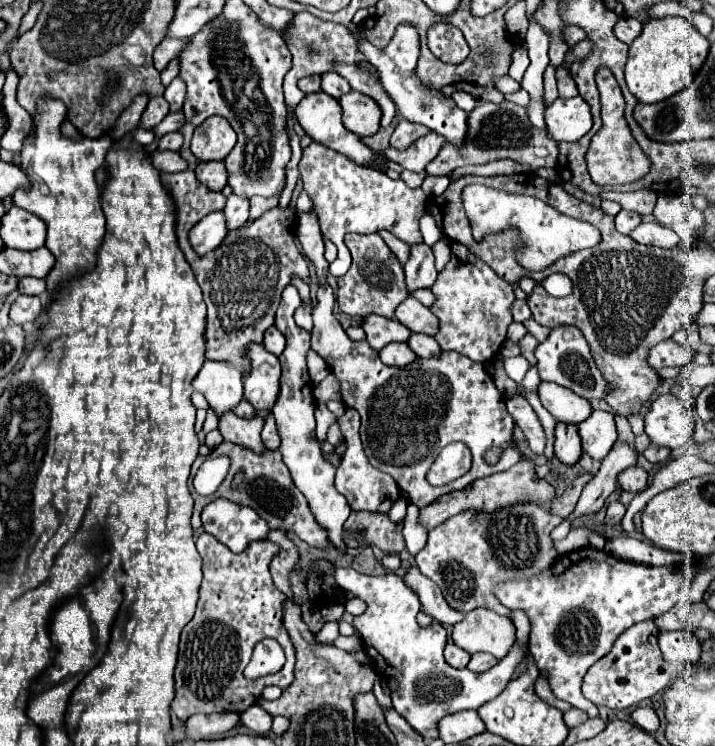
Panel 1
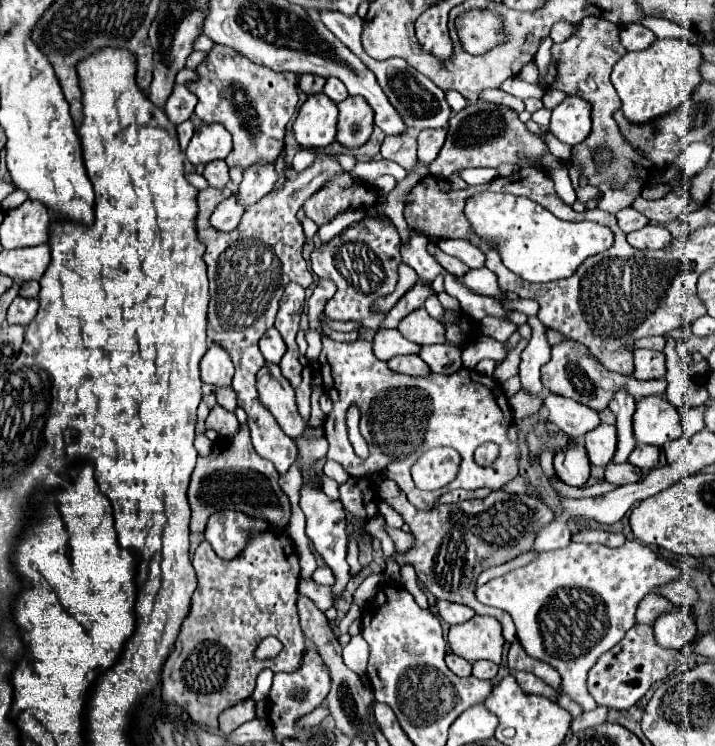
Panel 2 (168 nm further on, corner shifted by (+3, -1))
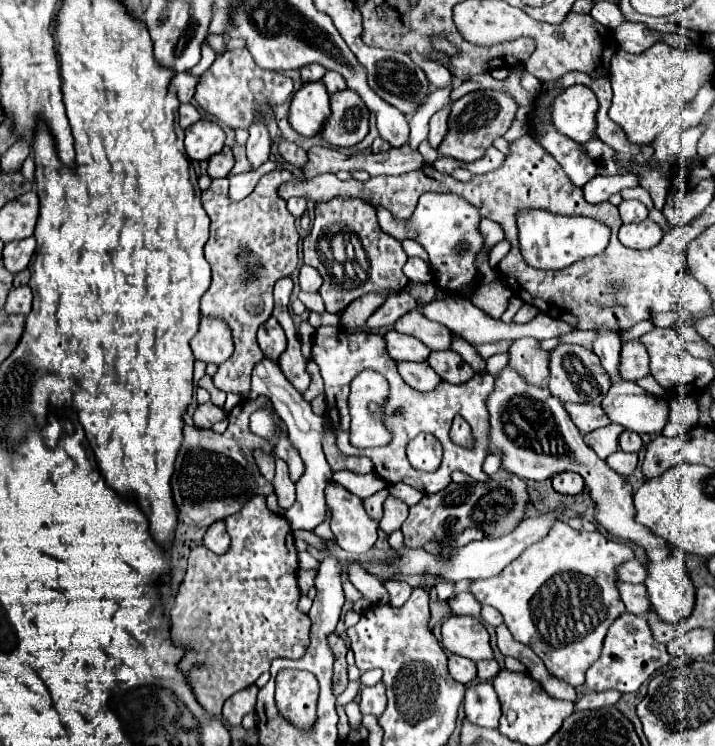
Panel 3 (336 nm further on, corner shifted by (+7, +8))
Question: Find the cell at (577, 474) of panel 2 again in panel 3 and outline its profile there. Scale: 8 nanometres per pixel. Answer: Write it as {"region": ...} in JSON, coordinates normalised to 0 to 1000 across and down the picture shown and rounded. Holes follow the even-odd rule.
{"region":[[[783,634],[772,642],[772,653],[778,661],[789,666],[806,666],[808,661],[817,658],[817,645],[806,634]]]}

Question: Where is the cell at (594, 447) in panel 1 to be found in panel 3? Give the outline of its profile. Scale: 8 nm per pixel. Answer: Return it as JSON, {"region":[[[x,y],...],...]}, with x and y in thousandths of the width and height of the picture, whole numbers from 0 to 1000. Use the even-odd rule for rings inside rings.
{"region":[[[853,567],[845,575],[834,575],[822,583],[817,583],[817,594],[839,613],[848,615],[856,605],[864,605],[864,583],[870,580],[870,572],[862,567]]]}

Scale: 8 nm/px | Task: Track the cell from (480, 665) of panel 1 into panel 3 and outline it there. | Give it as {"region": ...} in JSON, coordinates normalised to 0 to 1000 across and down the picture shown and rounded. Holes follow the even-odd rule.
{"region":[[[691,883],[669,886],[666,894],[669,894],[669,910],[674,910],[674,913],[688,913],[699,902],[699,891]]]}

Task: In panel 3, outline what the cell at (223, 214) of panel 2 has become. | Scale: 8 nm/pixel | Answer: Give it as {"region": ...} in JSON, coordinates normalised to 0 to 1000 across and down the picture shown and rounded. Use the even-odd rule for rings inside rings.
{"region":[[[372,216],[369,221],[364,221],[361,227],[352,227],[352,229],[344,229],[344,232],[333,232],[333,235],[322,235],[322,267],[324,269],[336,269],[341,264],[347,264],[358,245],[364,243],[364,237],[369,237],[375,229],[392,224],[389,218],[383,216]]]}

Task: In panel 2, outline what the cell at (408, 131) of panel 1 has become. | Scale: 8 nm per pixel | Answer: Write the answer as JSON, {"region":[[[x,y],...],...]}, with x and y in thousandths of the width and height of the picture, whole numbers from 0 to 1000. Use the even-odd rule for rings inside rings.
{"region":[[[571,177],[540,182],[537,190],[534,190],[534,204],[531,206],[534,206],[534,212],[557,217],[562,225],[568,225],[568,231],[573,231],[585,220],[582,185],[573,182]]]}

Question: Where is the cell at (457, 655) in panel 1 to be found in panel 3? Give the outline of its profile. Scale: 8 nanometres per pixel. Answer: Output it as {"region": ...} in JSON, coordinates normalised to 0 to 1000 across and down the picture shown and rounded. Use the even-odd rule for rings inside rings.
{"region":[[[629,878],[627,881],[627,897],[629,897],[629,905],[646,918],[657,918],[666,910],[666,889],[655,886],[652,881]]]}

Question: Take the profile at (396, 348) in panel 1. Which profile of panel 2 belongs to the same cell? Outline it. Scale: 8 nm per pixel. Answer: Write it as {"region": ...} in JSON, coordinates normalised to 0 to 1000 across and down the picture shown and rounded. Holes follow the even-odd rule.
{"region":[[[565,475],[565,477],[551,477],[540,485],[548,496],[554,499],[562,499],[562,501],[573,501],[573,504],[582,504],[582,501],[599,501],[599,491],[593,491],[593,485],[587,485],[585,475]]]}

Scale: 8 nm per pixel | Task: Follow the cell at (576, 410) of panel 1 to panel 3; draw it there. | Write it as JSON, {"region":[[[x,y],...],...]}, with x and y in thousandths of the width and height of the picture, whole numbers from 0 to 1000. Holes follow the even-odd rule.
{"region":[[[789,543],[789,546],[794,548],[797,562],[803,564],[803,570],[814,583],[853,570],[853,562],[848,559],[842,546],[831,546],[831,543]]]}

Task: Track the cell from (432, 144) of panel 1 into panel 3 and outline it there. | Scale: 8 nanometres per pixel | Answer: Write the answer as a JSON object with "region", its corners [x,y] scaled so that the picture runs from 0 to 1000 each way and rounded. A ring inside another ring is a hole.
{"region":[[[624,141],[621,146],[615,146],[610,154],[604,154],[601,160],[601,178],[599,178],[599,186],[601,186],[601,194],[604,197],[615,197],[624,178],[627,178],[627,154],[629,154],[629,141]]]}

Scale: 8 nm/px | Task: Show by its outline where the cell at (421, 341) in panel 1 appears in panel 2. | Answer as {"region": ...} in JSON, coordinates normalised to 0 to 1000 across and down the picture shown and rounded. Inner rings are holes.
{"region":[[[604,461],[604,464],[590,464],[585,475],[604,499],[613,501],[632,501],[646,491],[643,483],[643,466],[635,461]],[[635,493],[635,496],[632,496]]]}

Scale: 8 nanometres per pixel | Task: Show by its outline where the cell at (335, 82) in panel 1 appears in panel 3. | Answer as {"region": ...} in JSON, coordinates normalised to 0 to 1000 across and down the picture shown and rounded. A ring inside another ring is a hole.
{"region":[[[459,95],[459,98],[453,101],[450,109],[453,109],[459,125],[470,125],[470,122],[484,119],[484,109],[481,109],[481,103],[478,103],[476,98],[470,98],[470,95]]]}

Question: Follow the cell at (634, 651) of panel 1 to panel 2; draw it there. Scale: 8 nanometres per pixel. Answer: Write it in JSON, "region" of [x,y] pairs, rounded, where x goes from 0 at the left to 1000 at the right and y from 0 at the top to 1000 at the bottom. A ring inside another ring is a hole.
{"region":[[[890,836],[856,871],[850,871],[850,877],[845,877],[845,882],[839,882],[839,887],[834,887],[834,893],[828,893],[820,917],[822,928],[839,946],[859,952],[878,952],[909,925],[915,914],[929,912],[957,890],[959,890],[957,874],[923,869],[915,858],[912,839]]]}

